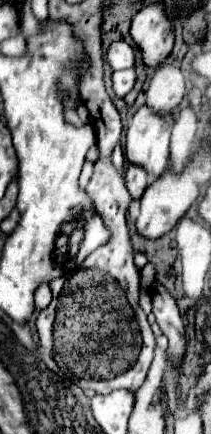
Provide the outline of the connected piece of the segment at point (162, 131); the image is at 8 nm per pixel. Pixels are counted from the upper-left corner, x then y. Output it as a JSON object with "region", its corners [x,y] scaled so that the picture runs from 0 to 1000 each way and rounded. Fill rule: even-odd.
{"region":[[[668,244],[602,290],[602,378],[668,382],[716,415],[744,415],[801,387],[810,300],[820,267],[754,267]]]}

